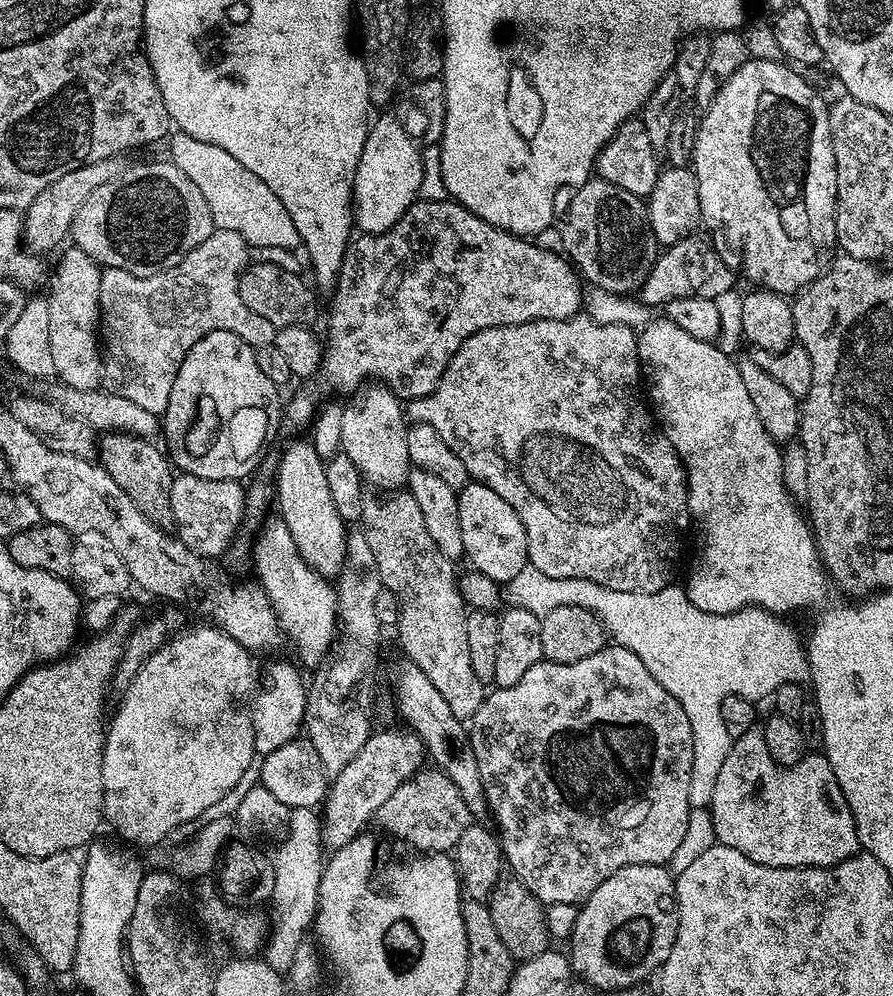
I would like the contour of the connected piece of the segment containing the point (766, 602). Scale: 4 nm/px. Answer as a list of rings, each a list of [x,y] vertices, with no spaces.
[[[666,318],[660,320],[652,320],[644,329],[639,329],[638,332],[638,347],[640,349],[640,363],[646,369],[646,380],[652,383],[652,400],[650,396],[650,404],[654,409],[655,419],[658,421],[659,427],[662,429],[665,436],[668,437],[669,442],[674,446],[674,450],[679,454],[680,461],[684,464],[684,471],[688,474],[688,514],[694,528],[700,531],[700,548],[704,553],[700,556],[700,565],[692,572],[692,577],[689,578],[688,584],[686,583],[686,591],[690,602],[694,602],[694,606],[698,606],[698,610],[709,612],[710,614],[718,614],[725,616],[731,612],[740,612],[746,607],[762,608],[765,612],[774,612],[777,614],[788,614],[784,612],[796,612],[799,608],[808,608],[811,604],[820,604],[824,600],[824,595],[827,594],[828,588],[830,589],[830,577],[824,570],[824,561],[820,558],[820,551],[816,548],[816,537],[812,533],[812,525],[806,519],[805,513],[796,509],[798,506],[797,501],[793,496],[787,492],[786,486],[783,484],[783,462],[781,460],[782,448],[777,441],[773,440],[772,435],[766,430],[766,426],[762,426],[762,418],[758,418],[758,410],[754,410],[754,402],[750,399],[750,393],[746,390],[746,382],[742,382],[742,374],[735,359],[731,360],[726,353],[720,348],[715,348],[717,345],[710,340],[703,340],[702,338],[694,338],[690,334],[686,334],[686,330],[678,330],[678,326],[674,326],[674,322],[670,322]]]

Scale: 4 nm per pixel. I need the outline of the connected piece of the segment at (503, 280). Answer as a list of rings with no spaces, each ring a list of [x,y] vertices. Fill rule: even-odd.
[[[451,198],[438,201],[417,199],[416,203],[410,206],[410,210],[406,210],[406,214],[402,214],[402,218],[398,218],[398,222],[390,226],[390,230],[377,236],[357,235],[345,250],[336,286],[330,292],[332,317],[328,320],[328,340],[326,336],[327,347],[324,349],[322,365],[323,375],[328,375],[330,387],[337,388],[340,392],[348,392],[347,394],[355,393],[361,385],[375,378],[391,388],[392,393],[399,396],[401,401],[417,400],[430,395],[435,390],[446,366],[454,358],[462,342],[466,342],[466,338],[487,328],[525,324],[531,320],[568,320],[577,315],[581,311],[580,284],[582,285],[582,280],[577,269],[561,253],[551,252],[538,246],[531,239],[512,236],[509,232],[490,226],[490,222],[478,218]]]

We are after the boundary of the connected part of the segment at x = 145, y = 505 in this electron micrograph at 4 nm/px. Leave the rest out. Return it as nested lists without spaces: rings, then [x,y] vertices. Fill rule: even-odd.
[[[105,432],[98,440],[98,463],[105,468],[118,482],[126,494],[142,510],[142,514],[149,522],[159,526],[168,526],[173,523],[170,510],[170,486],[174,479],[174,468],[169,457],[152,445],[151,439],[142,436],[133,436],[131,432]]]

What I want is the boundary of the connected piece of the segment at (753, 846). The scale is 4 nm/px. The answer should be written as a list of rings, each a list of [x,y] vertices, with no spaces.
[[[759,727],[735,737],[726,763],[718,773],[714,798],[710,805],[716,839],[734,850],[742,850],[746,858],[762,866],[775,868],[833,868],[838,862],[861,851],[854,814],[834,778],[834,770],[826,758],[805,758],[784,768],[770,758],[766,738]]]

